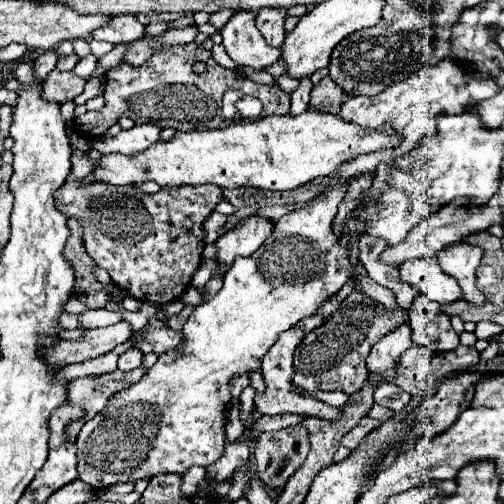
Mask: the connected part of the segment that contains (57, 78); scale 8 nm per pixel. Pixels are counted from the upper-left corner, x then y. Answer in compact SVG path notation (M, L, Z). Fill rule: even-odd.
M50 71L44 81L44 99L66 103L84 91L86 79L78 77L74 71Z

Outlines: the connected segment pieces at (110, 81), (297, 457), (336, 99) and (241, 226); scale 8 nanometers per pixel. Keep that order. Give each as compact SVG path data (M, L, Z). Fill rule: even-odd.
M186 43L186 45L172 45L172 47L160 47L160 51L156 51L146 63L134 67L130 63L118 63L114 69L110 69L106 73L106 85L104 85L104 99L106 105L102 107L102 111L88 111L80 117L76 117L76 127L86 135L86 137L102 137L114 123L118 123L120 117L130 117L134 123L142 125L142 123L152 123L158 127L174 127L176 131L208 131L208 129L222 129L228 127L230 121L224 119L222 115L222 95L228 89L242 89L244 91L256 91L256 99L262 101L264 105L264 115L286 115L290 109L290 95L286 91L282 91L278 85L258 85L254 81L250 81L244 75L238 75L232 69L224 69L220 67L214 59L212 53L206 51L202 45L198 43ZM202 61L206 63L206 71L204 73L196 73L194 71L194 63Z
M302 425L284 427L274 433L262 433L254 443L254 459L260 479L272 487L282 487L288 477L306 461L310 451L308 429Z
M324 77L314 89L312 89L312 99L310 107L324 111L324 113L340 113L340 105L346 101L344 89L336 85L330 77Z
M252 215L242 219L232 231L222 235L218 245L218 261L232 263L236 257L248 257L252 255L272 233L274 223L268 223L266 217Z

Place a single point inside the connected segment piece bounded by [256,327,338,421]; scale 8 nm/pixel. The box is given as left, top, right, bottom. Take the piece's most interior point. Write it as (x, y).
(277, 364)

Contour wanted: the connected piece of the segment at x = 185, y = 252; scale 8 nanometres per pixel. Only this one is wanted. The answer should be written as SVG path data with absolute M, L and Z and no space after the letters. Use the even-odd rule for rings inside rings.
M82 151L72 153L72 171L68 181L54 193L56 207L66 217L76 217L84 227L84 247L86 253L94 259L94 263L108 271L114 285L118 285L126 295L152 303L152 305L166 305L182 297L188 289L194 271L200 267L200 255L204 249L204 221L222 201L222 189L216 185L184 185L178 189L160 189L154 195L142 193L136 185L122 185L112 187L108 183L90 183L82 187L82 179L90 175L94 169L94 161L88 159Z

